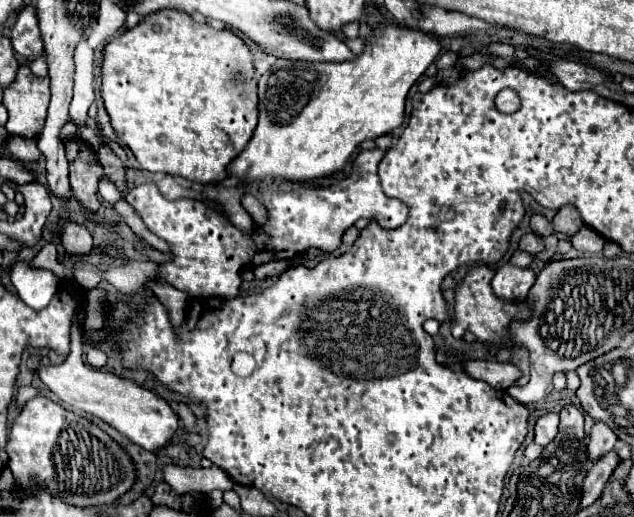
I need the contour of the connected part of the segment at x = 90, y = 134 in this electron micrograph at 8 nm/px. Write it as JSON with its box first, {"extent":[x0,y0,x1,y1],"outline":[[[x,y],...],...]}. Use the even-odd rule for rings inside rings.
{"extent":[77,119,101,149],"outline":[[[89,119],[89,121],[87,121],[87,127],[81,129],[81,131],[77,131],[77,135],[79,135],[83,141],[87,141],[93,149],[99,149],[101,141],[99,141],[99,137],[97,137],[99,131],[97,131],[97,125],[95,125],[93,119]]]}

